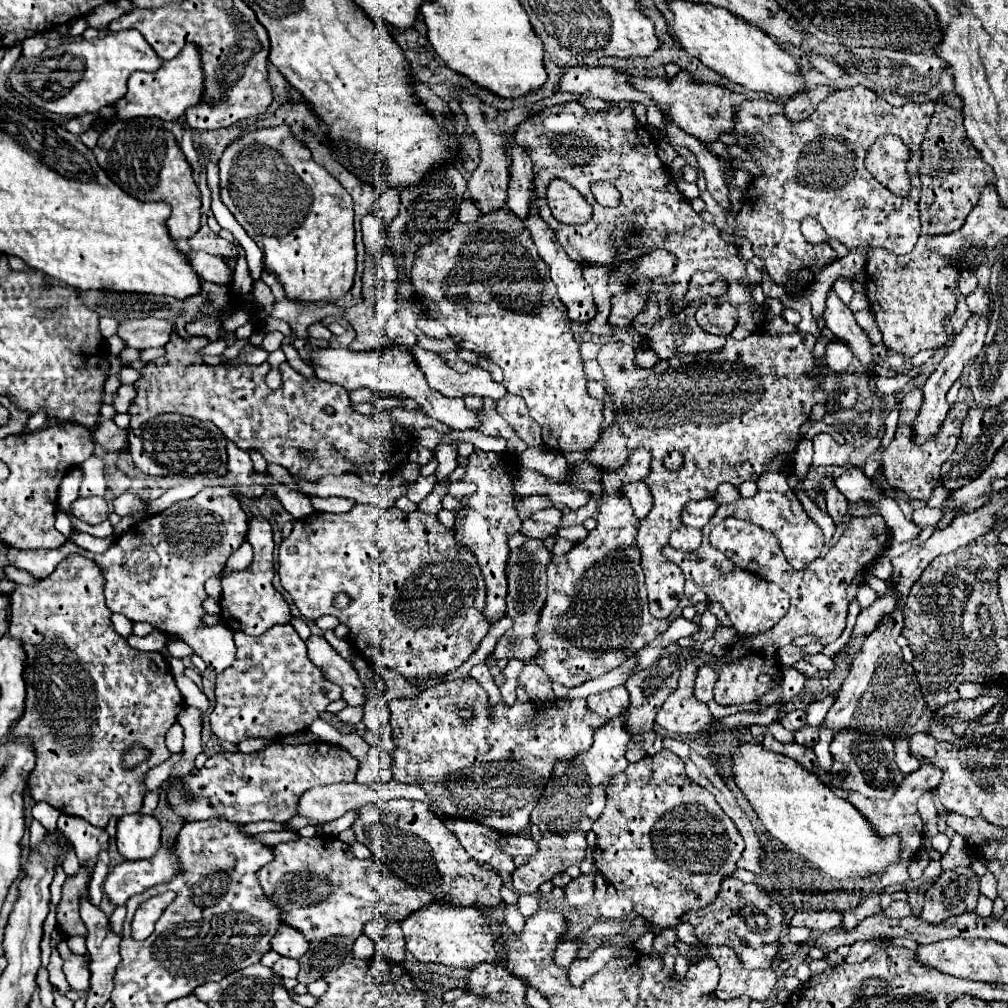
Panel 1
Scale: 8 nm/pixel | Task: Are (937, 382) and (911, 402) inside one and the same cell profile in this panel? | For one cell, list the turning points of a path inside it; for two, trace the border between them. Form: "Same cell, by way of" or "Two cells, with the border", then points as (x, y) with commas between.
Two cells, with the border (921, 388), (921, 390), (923, 391), (923, 401), (921, 402), (921, 407), (918, 411), (918, 414), (912, 421), (912, 439), (916, 442)

